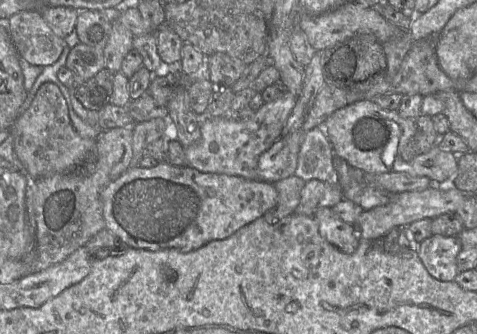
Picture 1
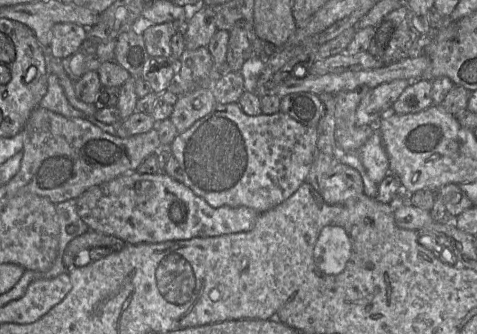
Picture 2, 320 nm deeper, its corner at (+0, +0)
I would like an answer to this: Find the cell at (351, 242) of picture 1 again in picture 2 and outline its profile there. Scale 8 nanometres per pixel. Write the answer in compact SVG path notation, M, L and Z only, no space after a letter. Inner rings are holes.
M318 151L306 181L331 205L344 203L363 194L364 190L362 177L356 169Z

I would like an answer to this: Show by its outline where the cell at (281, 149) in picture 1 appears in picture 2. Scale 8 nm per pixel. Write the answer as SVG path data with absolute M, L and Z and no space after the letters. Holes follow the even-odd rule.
M398 79L370 88L357 107L357 125L369 124L377 130L377 123L382 113L389 113L393 103L414 81L416 80Z

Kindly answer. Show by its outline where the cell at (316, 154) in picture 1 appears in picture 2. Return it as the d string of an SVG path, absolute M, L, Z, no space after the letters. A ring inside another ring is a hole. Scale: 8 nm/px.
M374 130L370 138L356 154L361 159L367 175L376 184L379 184L390 174L389 160L378 130Z

